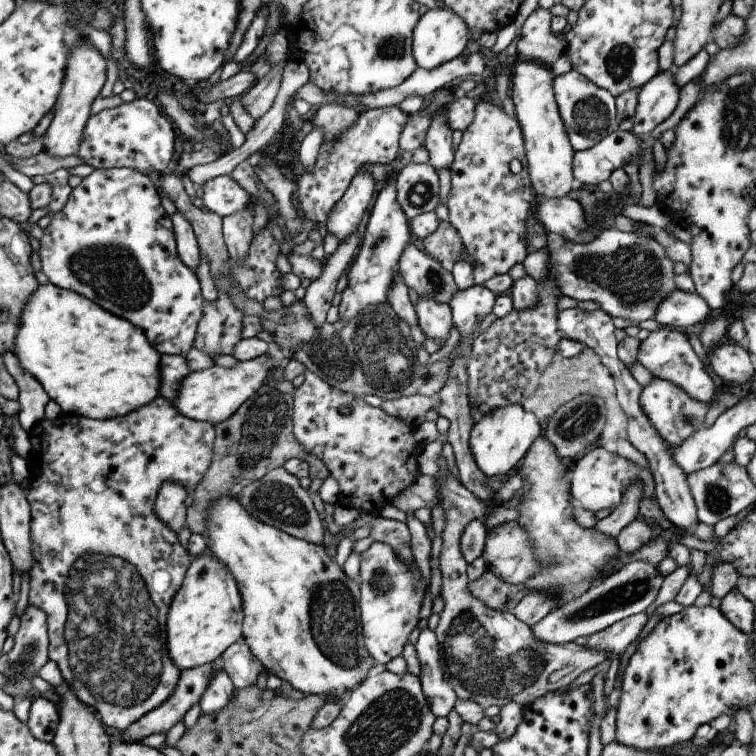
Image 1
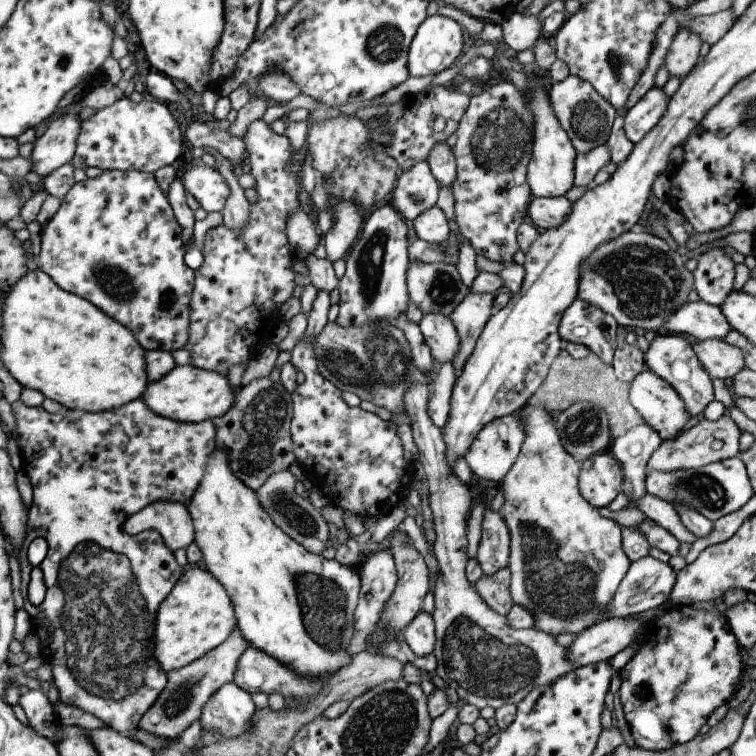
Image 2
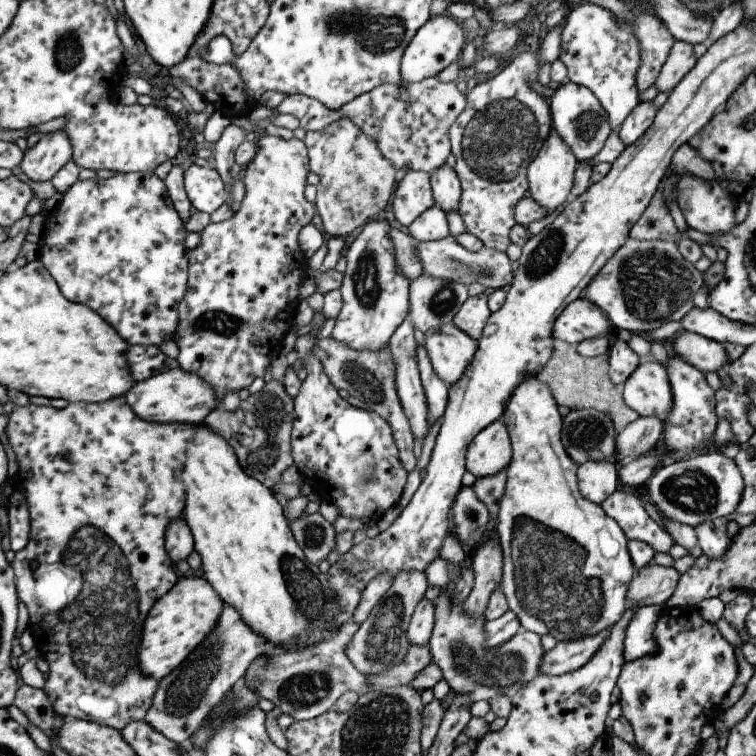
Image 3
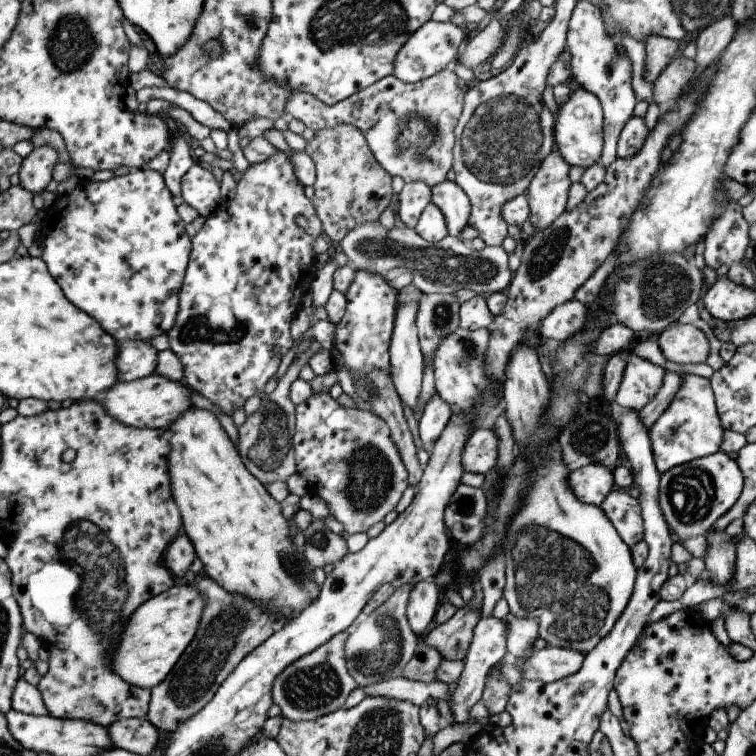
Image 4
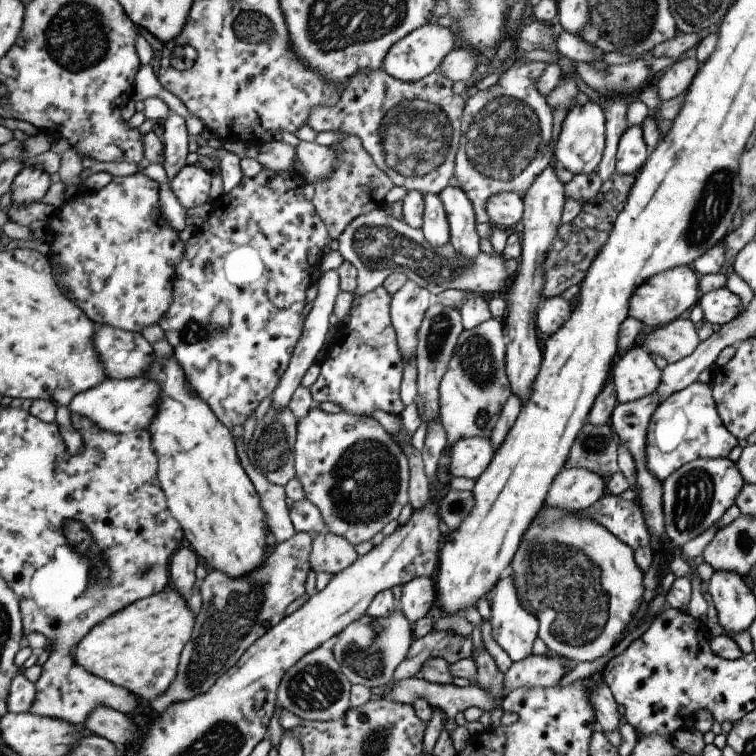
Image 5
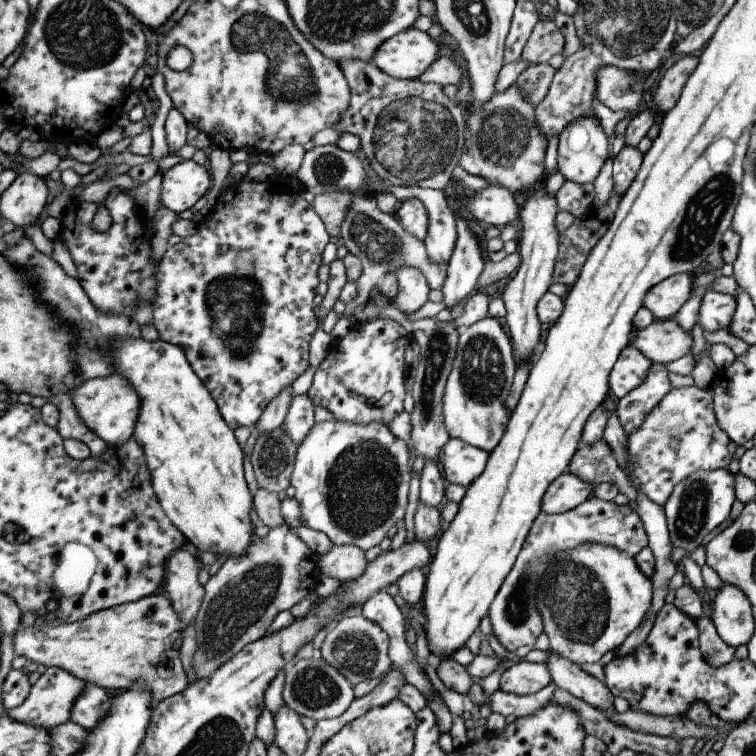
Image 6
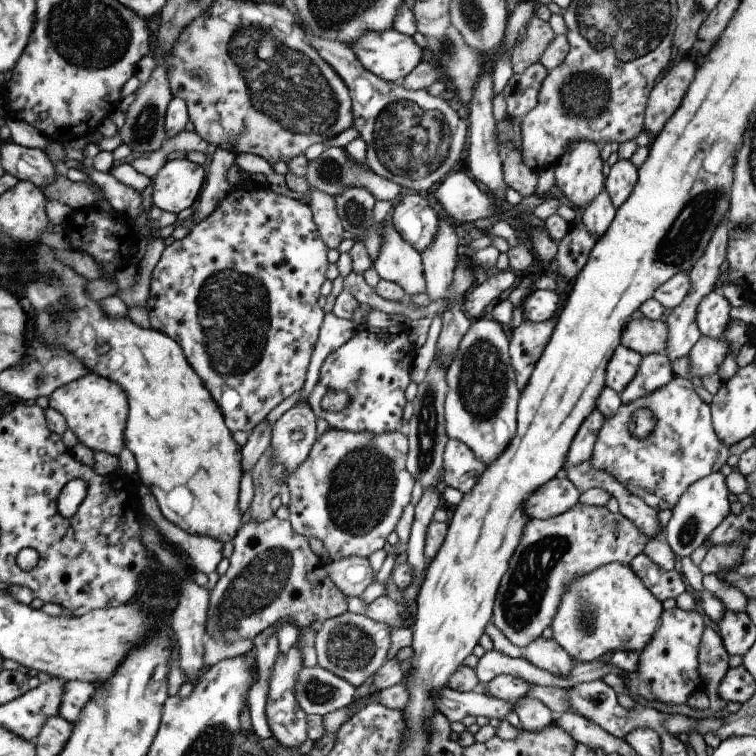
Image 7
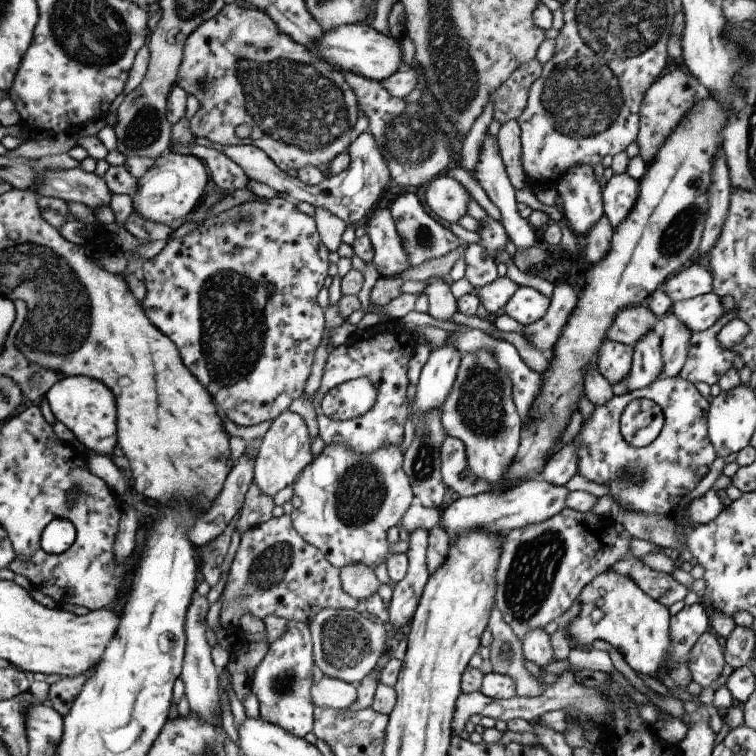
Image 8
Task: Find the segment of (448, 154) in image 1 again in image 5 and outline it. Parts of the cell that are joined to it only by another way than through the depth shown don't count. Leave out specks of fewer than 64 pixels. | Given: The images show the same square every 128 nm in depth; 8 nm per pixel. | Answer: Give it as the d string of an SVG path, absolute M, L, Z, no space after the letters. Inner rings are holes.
M447 185L437 194L441 201L446 221L450 245L464 257L471 258L479 251L479 237L475 233L477 219L474 217L471 201L456 185Z

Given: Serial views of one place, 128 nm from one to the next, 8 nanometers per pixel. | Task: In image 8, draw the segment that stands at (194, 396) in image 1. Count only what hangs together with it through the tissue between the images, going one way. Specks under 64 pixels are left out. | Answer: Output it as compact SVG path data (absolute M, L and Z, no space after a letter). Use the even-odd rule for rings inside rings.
M73 375L65 377L60 381L55 382L49 387L49 390L43 396L48 402L48 406L55 420L61 422L67 430L73 433L76 445L83 451L93 450L99 455L106 455L109 458L113 457L113 448L116 441L116 420L115 420L115 400L111 396L111 391L103 386L101 382L87 378L83 375Z

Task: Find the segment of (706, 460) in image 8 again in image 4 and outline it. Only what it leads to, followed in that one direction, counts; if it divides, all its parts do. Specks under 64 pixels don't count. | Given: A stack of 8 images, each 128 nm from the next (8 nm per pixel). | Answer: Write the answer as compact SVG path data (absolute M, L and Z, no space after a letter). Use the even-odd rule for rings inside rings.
M685 374L673 400L648 429L655 469L659 474L663 474L679 464L720 451L723 431L717 417L709 380L701 376Z

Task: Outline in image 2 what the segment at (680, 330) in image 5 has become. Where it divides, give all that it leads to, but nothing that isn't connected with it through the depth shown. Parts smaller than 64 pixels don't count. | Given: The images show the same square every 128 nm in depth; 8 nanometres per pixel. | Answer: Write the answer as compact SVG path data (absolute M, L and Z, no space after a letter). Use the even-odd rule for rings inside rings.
M691 340L690 345L699 364L711 379L717 378L723 381L725 378L733 378L739 370L744 368L744 352L723 340Z

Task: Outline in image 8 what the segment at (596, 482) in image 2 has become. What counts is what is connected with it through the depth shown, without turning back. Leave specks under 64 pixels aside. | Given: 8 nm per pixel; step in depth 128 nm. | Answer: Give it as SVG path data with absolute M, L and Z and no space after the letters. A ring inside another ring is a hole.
M545 480L521 481L519 485L503 492L493 489L472 497L459 497L440 510L439 526L446 530L449 542L459 533L475 529L506 533L511 529L544 521L561 512L565 508L566 494L569 491L565 485L556 485Z

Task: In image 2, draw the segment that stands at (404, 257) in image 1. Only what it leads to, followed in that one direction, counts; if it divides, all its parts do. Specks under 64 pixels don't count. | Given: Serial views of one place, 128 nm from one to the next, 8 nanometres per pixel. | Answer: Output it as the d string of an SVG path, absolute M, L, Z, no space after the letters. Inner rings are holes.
M439 262L408 264L405 276L410 304L425 314L449 316L468 294L454 265Z

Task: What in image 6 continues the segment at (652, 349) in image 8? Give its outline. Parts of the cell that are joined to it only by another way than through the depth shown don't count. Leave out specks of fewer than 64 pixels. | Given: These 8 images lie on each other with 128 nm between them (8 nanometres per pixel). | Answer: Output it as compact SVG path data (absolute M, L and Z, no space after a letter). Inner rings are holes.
M652 363L646 379L640 385L620 399L615 399L615 414L627 435L634 433L642 425L645 415L672 389L664 366Z

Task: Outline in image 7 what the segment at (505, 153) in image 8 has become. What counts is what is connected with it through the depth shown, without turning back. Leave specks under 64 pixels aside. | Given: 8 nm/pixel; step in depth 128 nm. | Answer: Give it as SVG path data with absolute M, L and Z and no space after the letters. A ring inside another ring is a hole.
M509 144L507 154L502 156L502 181L504 184L513 188L515 192L524 196L534 195L537 173L523 164L520 152L513 149Z

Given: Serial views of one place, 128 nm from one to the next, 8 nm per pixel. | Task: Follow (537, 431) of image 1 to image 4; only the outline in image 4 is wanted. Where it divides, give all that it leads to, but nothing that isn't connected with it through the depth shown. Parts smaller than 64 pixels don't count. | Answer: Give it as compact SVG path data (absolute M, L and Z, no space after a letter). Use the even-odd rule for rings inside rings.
M489 427L478 428L469 434L461 450L463 472L485 475L496 466L497 438Z

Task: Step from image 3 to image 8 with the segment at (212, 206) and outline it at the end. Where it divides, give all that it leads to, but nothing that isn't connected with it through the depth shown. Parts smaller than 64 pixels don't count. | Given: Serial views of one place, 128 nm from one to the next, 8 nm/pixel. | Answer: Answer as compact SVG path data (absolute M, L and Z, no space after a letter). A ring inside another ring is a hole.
M167 151L154 159L152 167L137 180L137 190L132 200L132 216L137 210L141 218L154 223L170 226L176 218L188 219L191 212L199 206L204 194L209 190L205 185L208 171L204 163L192 155L181 155Z

